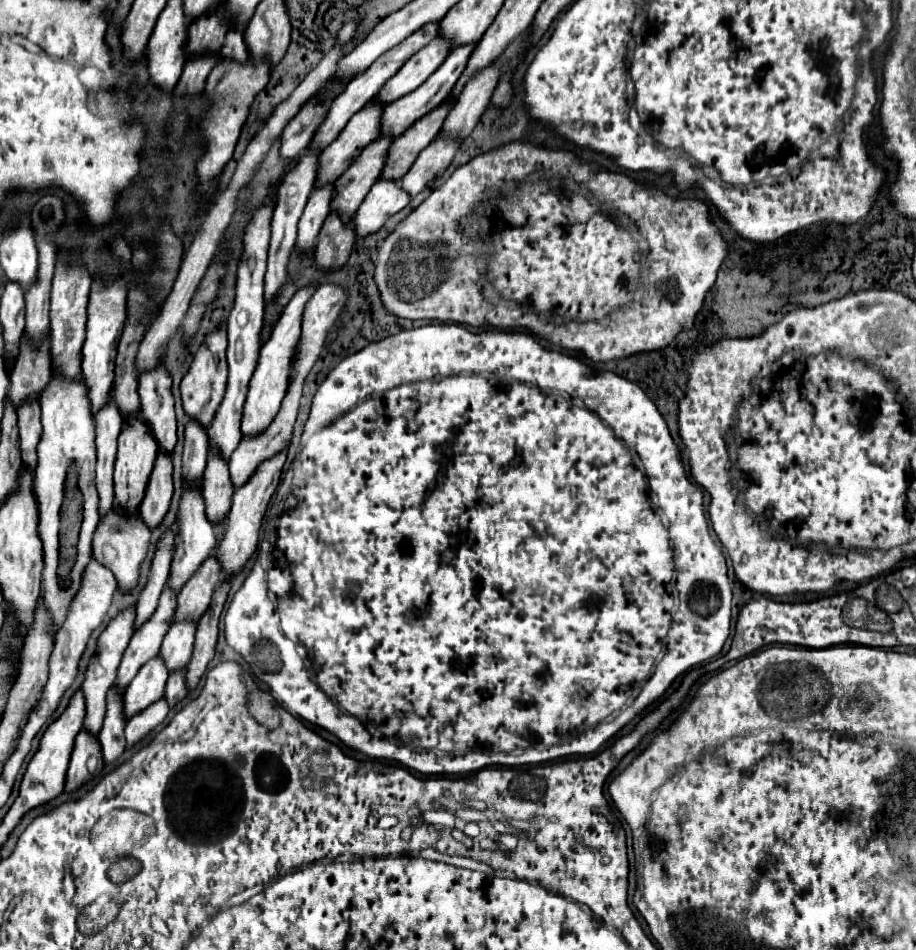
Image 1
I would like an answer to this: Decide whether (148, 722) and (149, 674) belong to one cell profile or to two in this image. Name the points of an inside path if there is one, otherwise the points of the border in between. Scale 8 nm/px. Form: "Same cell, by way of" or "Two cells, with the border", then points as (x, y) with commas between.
Two cells, with the border (127, 721), (131, 721), (132, 718), (147, 710), (148, 706), (155, 705), (156, 702), (159, 702), (164, 697)

